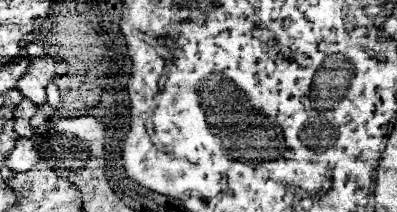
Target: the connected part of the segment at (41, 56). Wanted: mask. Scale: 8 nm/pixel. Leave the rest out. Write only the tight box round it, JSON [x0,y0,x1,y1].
[16,44,54,104]

